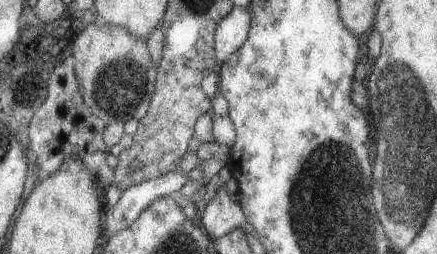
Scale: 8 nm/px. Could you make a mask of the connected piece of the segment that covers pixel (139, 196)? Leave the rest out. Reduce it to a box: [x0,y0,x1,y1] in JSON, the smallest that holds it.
[102,167,188,237]

